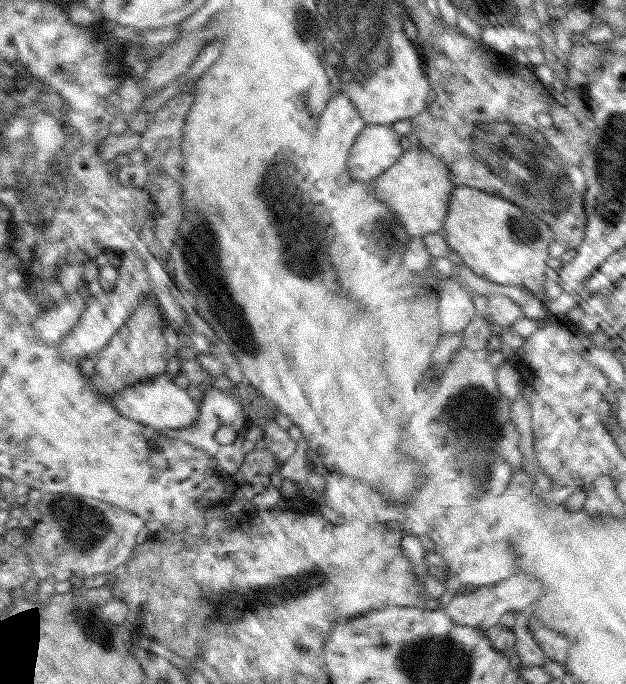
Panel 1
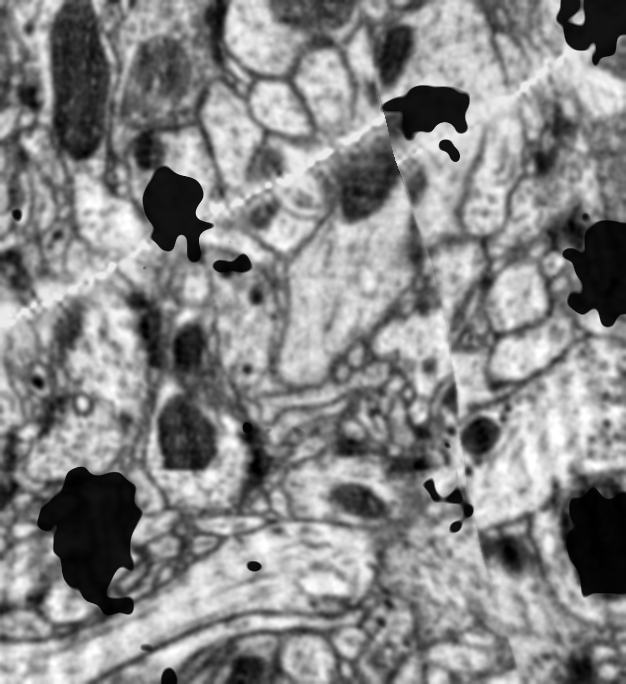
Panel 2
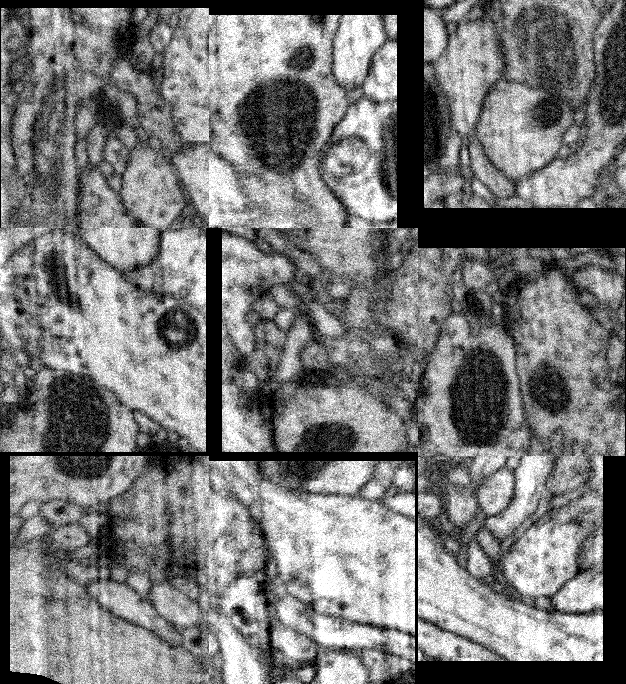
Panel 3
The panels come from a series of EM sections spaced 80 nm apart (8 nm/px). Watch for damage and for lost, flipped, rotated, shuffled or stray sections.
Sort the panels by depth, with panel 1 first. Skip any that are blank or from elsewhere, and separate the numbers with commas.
1, 2, 3

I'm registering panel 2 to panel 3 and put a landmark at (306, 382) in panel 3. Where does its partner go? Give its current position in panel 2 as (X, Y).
(365, 451)

